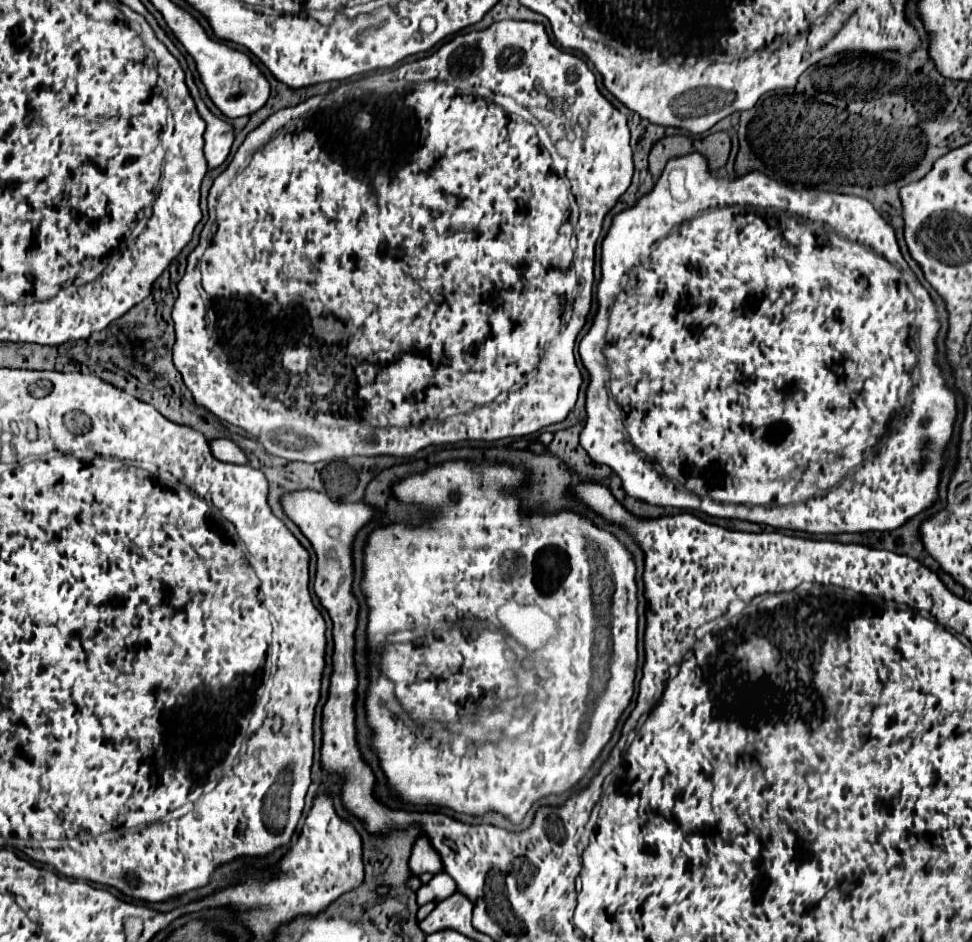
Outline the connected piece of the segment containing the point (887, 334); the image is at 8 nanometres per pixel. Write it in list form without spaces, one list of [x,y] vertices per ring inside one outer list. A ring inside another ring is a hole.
[[[688,154],[670,160],[652,192],[640,198],[636,206],[620,212],[613,219],[607,235],[602,242],[602,276],[597,286],[600,308],[592,328],[582,338],[578,348],[582,362],[590,372],[590,388],[586,396],[588,418],[584,430],[580,432],[580,444],[596,464],[606,464],[620,476],[626,494],[662,508],[672,506],[680,510],[698,510],[718,518],[740,518],[808,534],[894,530],[908,518],[934,504],[940,472],[922,470],[936,466],[938,460],[942,468],[942,452],[952,436],[956,418],[954,394],[946,388],[934,358],[934,340],[940,324],[936,320],[934,302],[904,260],[897,239],[894,238],[894,230],[886,226],[884,218],[878,216],[868,200],[858,196],[828,194],[818,188],[786,184],[774,178],[768,180],[768,176],[762,172],[750,172],[742,178],[716,178],[708,172],[706,160],[700,154]],[[608,286],[616,288],[610,290]],[[836,290],[848,292],[836,296]],[[914,368],[920,372],[916,386],[912,384]],[[910,392],[910,408],[900,422],[900,428],[892,432],[892,418],[906,406]],[[610,394],[626,414],[624,432],[620,431],[620,420],[610,410]],[[818,490],[828,490],[828,496],[816,496]]]

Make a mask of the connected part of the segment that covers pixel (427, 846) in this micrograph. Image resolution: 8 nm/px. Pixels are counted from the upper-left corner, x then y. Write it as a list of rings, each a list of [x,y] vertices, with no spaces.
[[[418,836],[414,846],[412,846],[412,854],[410,854],[410,860],[408,860],[408,868],[420,876],[424,872],[430,872],[430,874],[440,874],[444,870],[442,866],[442,860],[440,860],[440,854],[432,848],[432,842],[426,838],[426,836]]]

